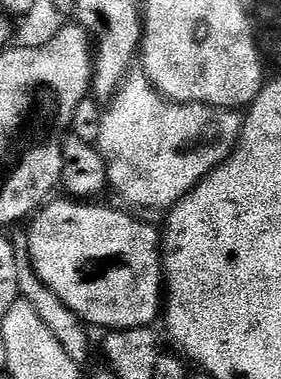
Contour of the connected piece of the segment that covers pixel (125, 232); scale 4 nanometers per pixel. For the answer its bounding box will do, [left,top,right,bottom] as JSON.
[28,196,163,331]

